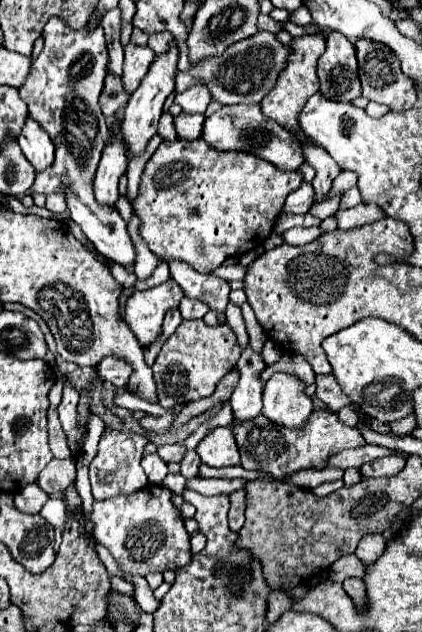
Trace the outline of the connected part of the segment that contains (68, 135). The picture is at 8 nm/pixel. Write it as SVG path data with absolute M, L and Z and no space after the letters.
M50 18L48 24L44 26L44 50L40 52L40 56L32 62L32 70L30 76L26 78L24 86L20 88L20 98L26 102L28 106L28 114L40 122L40 126L50 134L52 142L54 142L54 162L50 168L46 168L44 172L36 174L34 192L40 194L52 194L52 192L64 192L66 196L66 204L68 204L68 212L70 218L82 228L84 236L94 244L94 248L104 254L106 258L128 266L134 262L134 250L126 232L126 222L122 220L122 216L118 214L116 208L112 206L100 206L94 198L94 174L96 174L96 166L100 162L100 154L104 150L104 140L108 138L108 126L104 120L104 114L100 112L98 106L98 96L102 92L104 86L104 76L106 76L106 64L108 64L108 50L104 44L104 32L98 26L92 34L84 30L72 30L70 26L66 26L60 18Z

